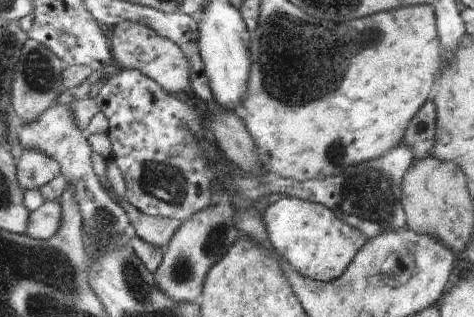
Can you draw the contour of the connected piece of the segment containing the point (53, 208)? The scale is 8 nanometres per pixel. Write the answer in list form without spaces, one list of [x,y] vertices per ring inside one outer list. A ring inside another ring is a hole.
[[[45,201],[40,209],[30,213],[29,229],[25,234],[33,239],[48,240],[54,236],[61,221],[60,201]]]

